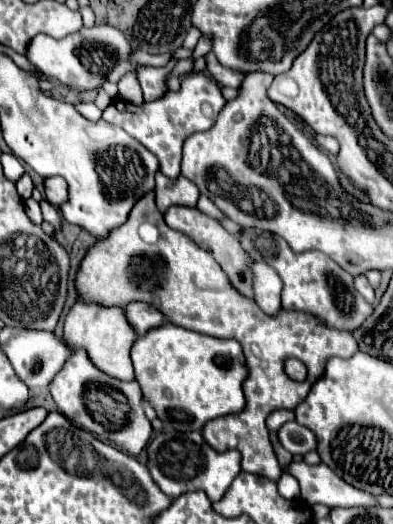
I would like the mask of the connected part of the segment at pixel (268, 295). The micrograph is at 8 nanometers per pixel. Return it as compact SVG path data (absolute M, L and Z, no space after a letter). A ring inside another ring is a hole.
M251 262L249 268L253 274L253 294L257 306L265 314L275 314L281 308L281 290L283 290L279 274L265 262Z

